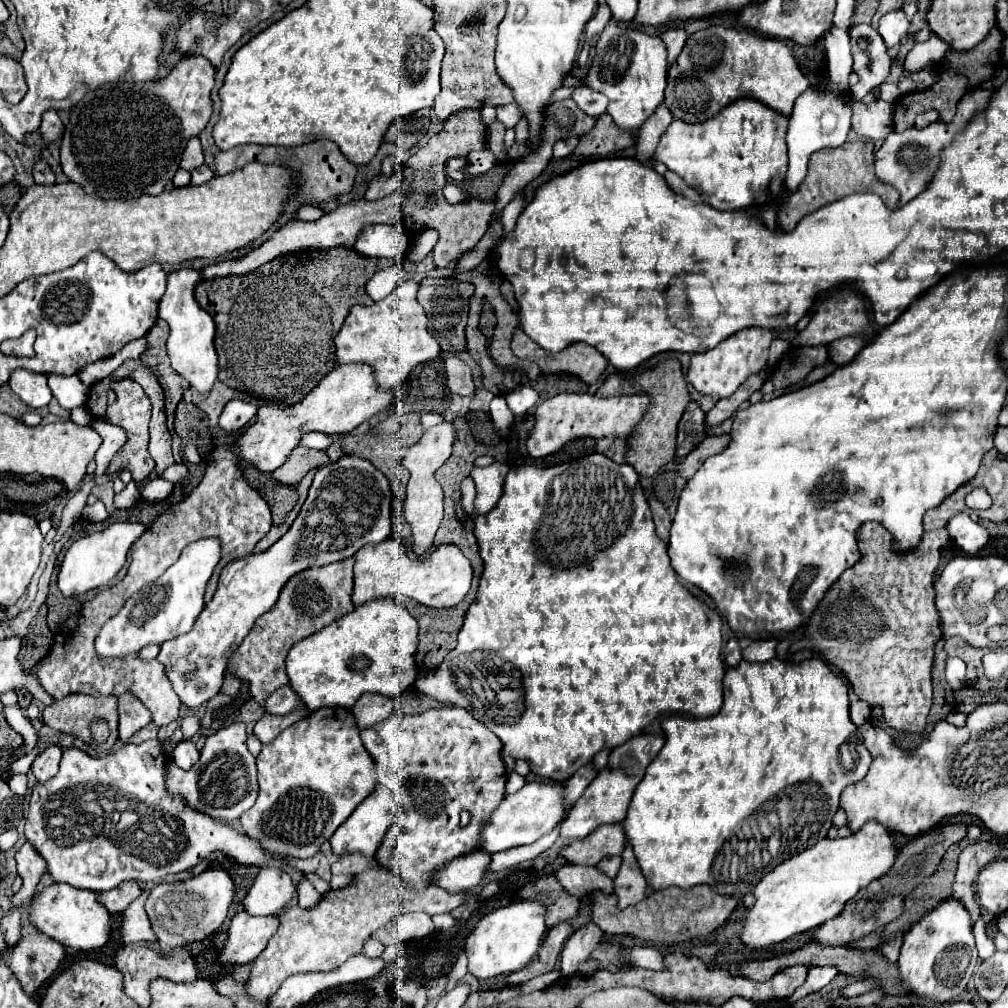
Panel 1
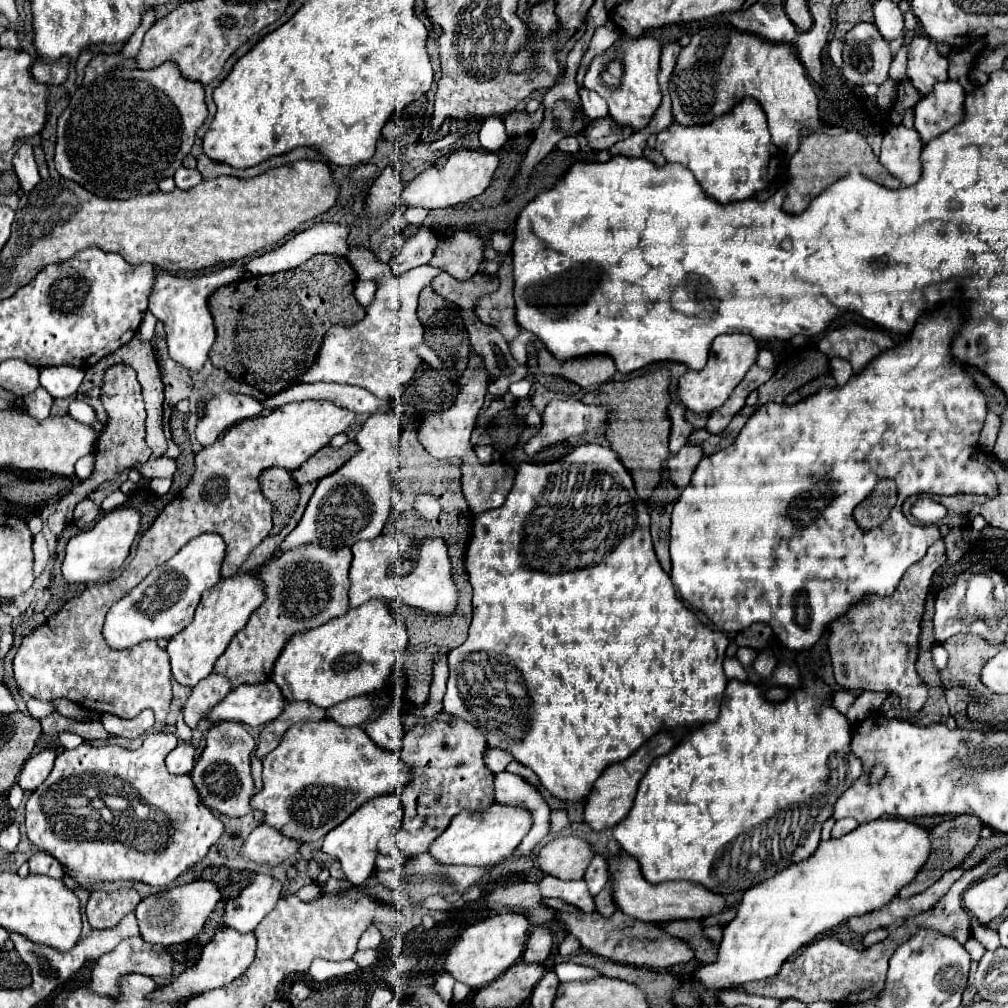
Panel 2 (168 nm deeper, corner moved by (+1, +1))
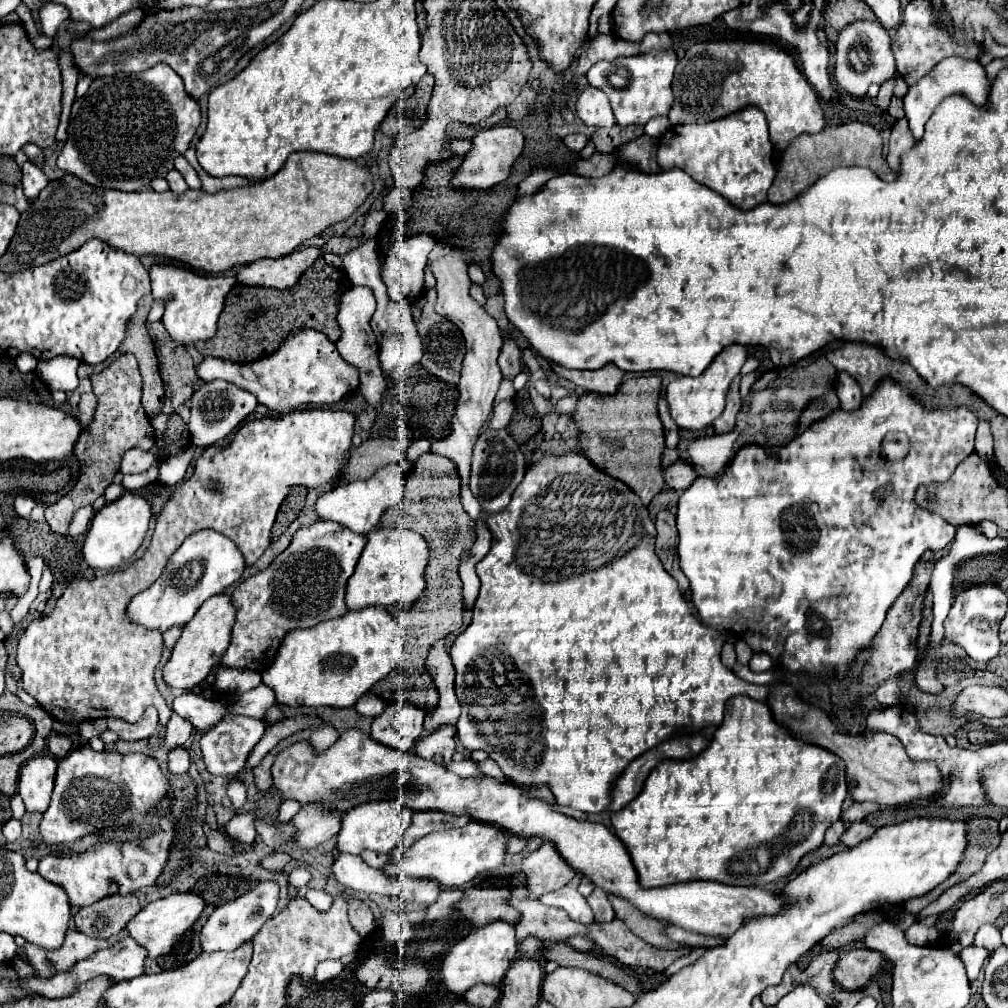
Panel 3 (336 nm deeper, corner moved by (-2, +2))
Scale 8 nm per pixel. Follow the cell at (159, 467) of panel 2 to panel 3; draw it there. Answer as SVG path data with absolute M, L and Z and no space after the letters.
M131 448L129 452L125 452L123 460L121 460L121 472L123 474L137 474L137 472L145 472L149 470L153 464L157 464L159 458L153 452L145 452L141 448Z

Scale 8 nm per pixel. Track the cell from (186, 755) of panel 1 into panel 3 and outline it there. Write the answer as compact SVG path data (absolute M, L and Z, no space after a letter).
M175 748L169 752L169 770L173 774L183 774L189 770L191 764L191 756L185 748Z

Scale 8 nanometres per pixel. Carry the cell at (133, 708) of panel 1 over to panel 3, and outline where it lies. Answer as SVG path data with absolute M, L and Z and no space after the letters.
M147 708L143 718L135 724L117 720L117 718L107 718L107 728L113 730L115 734L119 734L121 740L141 740L141 738L149 738L153 736L155 728L157 728L157 710L155 708Z

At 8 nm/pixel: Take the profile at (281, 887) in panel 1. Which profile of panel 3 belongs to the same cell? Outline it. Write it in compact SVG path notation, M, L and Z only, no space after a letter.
M273 880L259 882L255 888L245 892L243 896L219 906L207 920L201 930L201 948L203 952L217 952L217 950L235 950L243 942L251 940L255 932L273 916L279 900L279 886Z

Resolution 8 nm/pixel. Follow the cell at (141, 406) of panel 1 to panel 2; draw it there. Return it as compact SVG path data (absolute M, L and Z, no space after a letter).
M112 365L104 371L104 383L100 389L100 401L108 413L108 421L102 429L102 433L98 435L98 443L94 447L94 455L96 455L96 463L94 463L94 471L92 475L82 481L78 487L74 487L70 491L70 495L64 495L54 513L48 517L48 527L54 535L62 533L64 527L72 521L72 511L74 505L80 503L82 499L86 499L92 491L96 491L98 485L102 485L104 481L116 479L124 469L132 469L134 463L138 461L146 461L150 457L150 447L144 441L144 403L142 403L142 395L140 395L140 383L136 379L136 371L130 365Z

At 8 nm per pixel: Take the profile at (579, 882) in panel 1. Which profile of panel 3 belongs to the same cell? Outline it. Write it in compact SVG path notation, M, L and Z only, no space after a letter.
M579 878L571 880L565 888L549 892L545 896L541 896L539 900L547 906L557 906L563 908L573 920L581 922L581 924L591 924L593 922L593 910L589 908L587 900L579 894Z

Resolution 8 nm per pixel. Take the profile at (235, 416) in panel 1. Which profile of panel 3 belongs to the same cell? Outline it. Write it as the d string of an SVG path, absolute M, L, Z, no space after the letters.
M213 380L203 384L199 390L193 392L191 398L191 420L189 420L189 432L195 446L211 446L217 440L223 440L229 436L257 406L257 398L233 384L227 384L225 380Z

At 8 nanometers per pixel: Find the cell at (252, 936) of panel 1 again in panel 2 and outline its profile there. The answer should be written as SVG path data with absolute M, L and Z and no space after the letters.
M220 929L212 941L202 949L200 961L194 967L188 967L184 973L180 973L178 977L172 977L170 983L160 985L158 989L154 989L150 993L150 1001L156 1003L178 1003L178 1001L188 1001L194 995L200 995L204 991L212 991L212 989L220 989L228 983L232 983L234 979L238 979L254 961L254 953L256 953L256 941L254 941L254 933L234 933L234 929Z

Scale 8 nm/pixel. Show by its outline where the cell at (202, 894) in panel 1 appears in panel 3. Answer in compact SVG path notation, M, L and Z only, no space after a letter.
M177 892L177 894L171 894L167 898L147 904L137 916L133 916L133 920L129 920L127 928L129 928L129 934L135 938L135 942L149 950L149 958L157 958L157 956L167 954L177 944L177 940L187 930L193 928L193 924L199 920L203 910L205 910L205 902L201 902L197 894Z

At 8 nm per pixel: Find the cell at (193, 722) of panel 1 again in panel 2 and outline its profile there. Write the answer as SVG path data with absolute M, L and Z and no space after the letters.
M212 673L200 685L196 685L192 689L192 695L188 697L188 701L184 705L186 725L196 727L198 721L204 717L204 713L208 709L212 709L220 699L224 699L230 689L232 689L232 683L218 673Z

